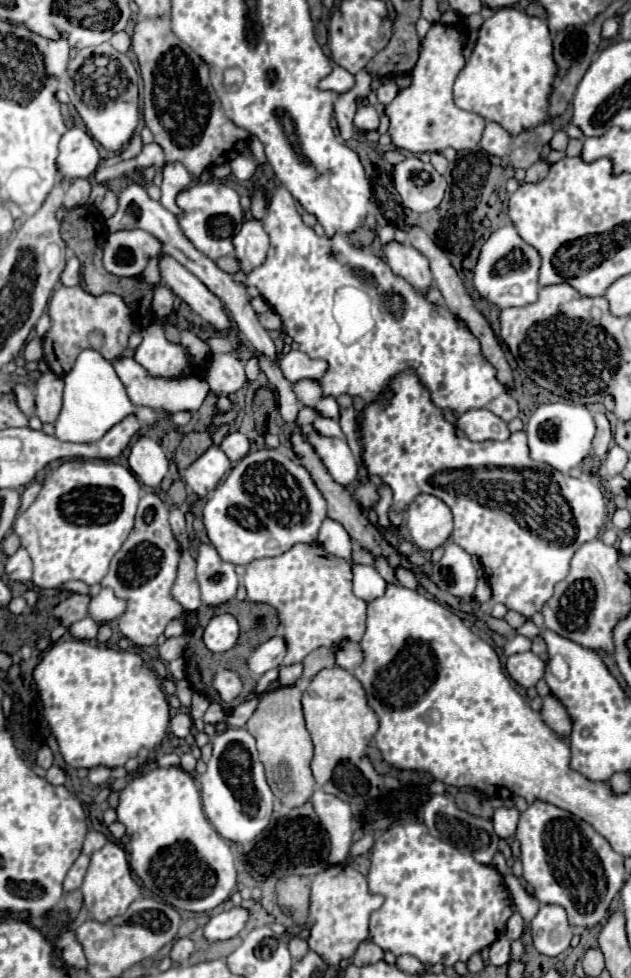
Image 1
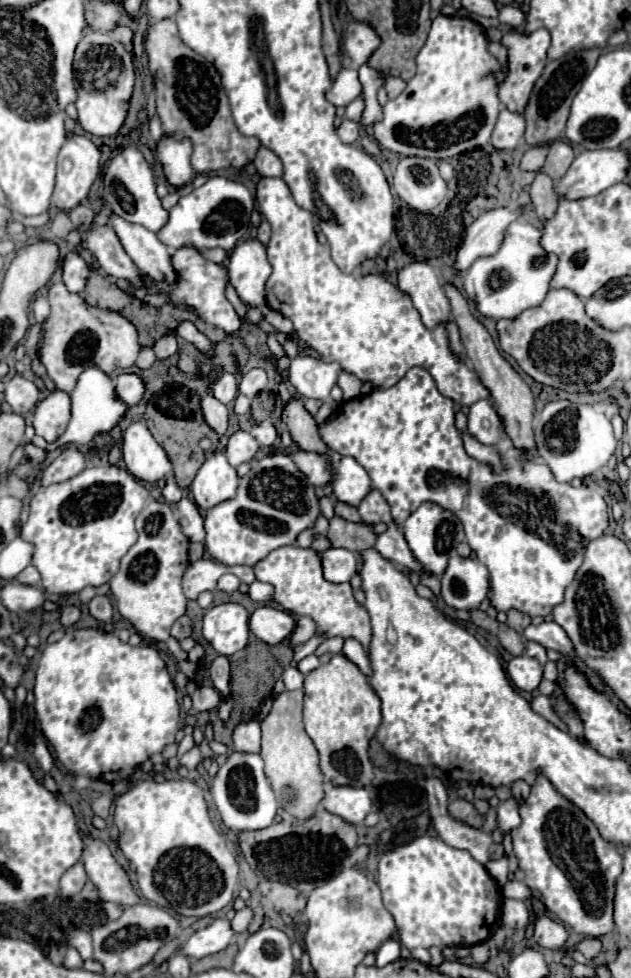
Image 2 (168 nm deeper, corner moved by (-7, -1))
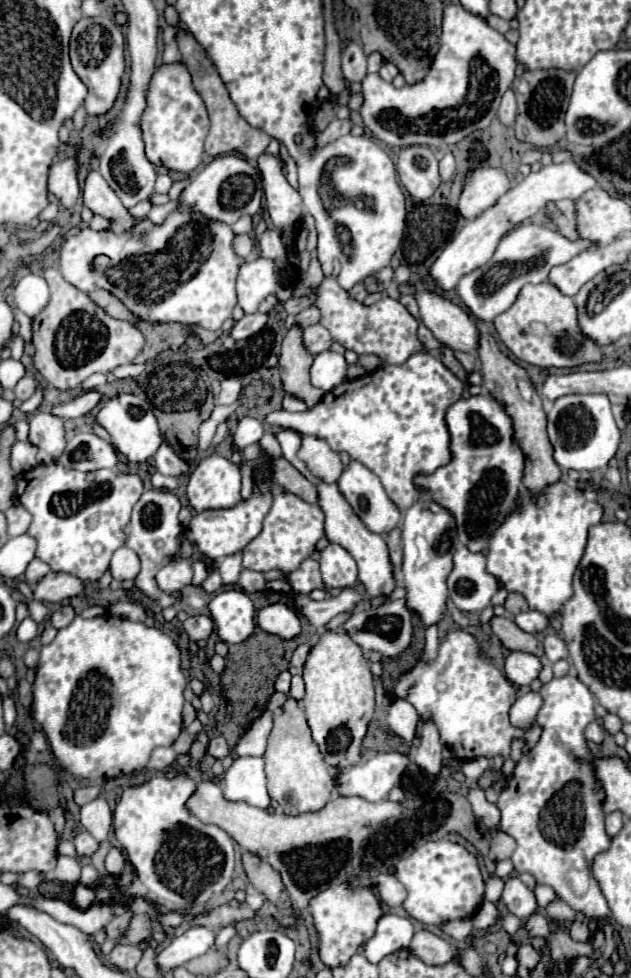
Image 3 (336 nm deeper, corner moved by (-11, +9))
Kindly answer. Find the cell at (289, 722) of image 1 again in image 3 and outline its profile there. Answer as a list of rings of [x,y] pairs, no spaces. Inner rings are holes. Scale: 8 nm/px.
[[[288,696],[288,700],[284,702],[282,714],[274,716],[274,726],[268,736],[264,762],[266,762],[268,794],[284,808],[286,814],[316,812],[330,800],[334,790],[334,778],[330,776],[330,768],[324,762],[318,744],[310,734],[302,704],[292,696]]]

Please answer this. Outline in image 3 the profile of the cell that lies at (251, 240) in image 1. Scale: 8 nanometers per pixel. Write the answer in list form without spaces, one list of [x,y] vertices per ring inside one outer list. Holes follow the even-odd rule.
[[[264,256],[246,260],[240,266],[236,288],[238,288],[238,304],[242,306],[242,310],[246,314],[256,312],[258,304],[266,296],[276,294],[278,280],[274,276],[274,262]]]

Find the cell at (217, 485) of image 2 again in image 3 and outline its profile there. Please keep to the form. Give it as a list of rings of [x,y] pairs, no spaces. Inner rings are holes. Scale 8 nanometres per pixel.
[[[212,452],[190,474],[186,494],[196,512],[230,508],[242,500],[240,470],[232,460]]]

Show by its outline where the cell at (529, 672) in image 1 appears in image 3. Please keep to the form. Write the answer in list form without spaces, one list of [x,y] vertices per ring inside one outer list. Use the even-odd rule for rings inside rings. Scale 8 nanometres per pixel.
[[[510,652],[504,664],[506,678],[516,686],[528,686],[532,680],[538,678],[540,670],[542,670],[542,660],[526,652]]]

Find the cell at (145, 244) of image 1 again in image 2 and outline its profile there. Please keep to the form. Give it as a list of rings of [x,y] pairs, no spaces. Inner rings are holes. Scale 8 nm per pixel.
[[[212,176],[212,178],[208,178],[206,184],[202,184],[200,188],[194,188],[190,194],[182,196],[176,202],[176,206],[168,212],[168,216],[170,216],[168,222],[158,232],[158,240],[162,240],[170,248],[180,248],[180,246],[190,244],[190,246],[196,246],[196,248],[216,248],[216,246],[220,246],[220,248],[230,252],[234,248],[234,244],[246,236],[246,232],[250,228],[252,208],[254,208],[254,198],[244,184],[240,184],[236,180],[228,180],[224,176]]]

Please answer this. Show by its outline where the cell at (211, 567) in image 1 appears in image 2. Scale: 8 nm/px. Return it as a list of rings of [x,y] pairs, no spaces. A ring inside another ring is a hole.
[[[232,572],[220,576],[220,580],[218,580],[218,590],[222,590],[222,592],[236,592],[238,586],[240,586],[240,580]]]

